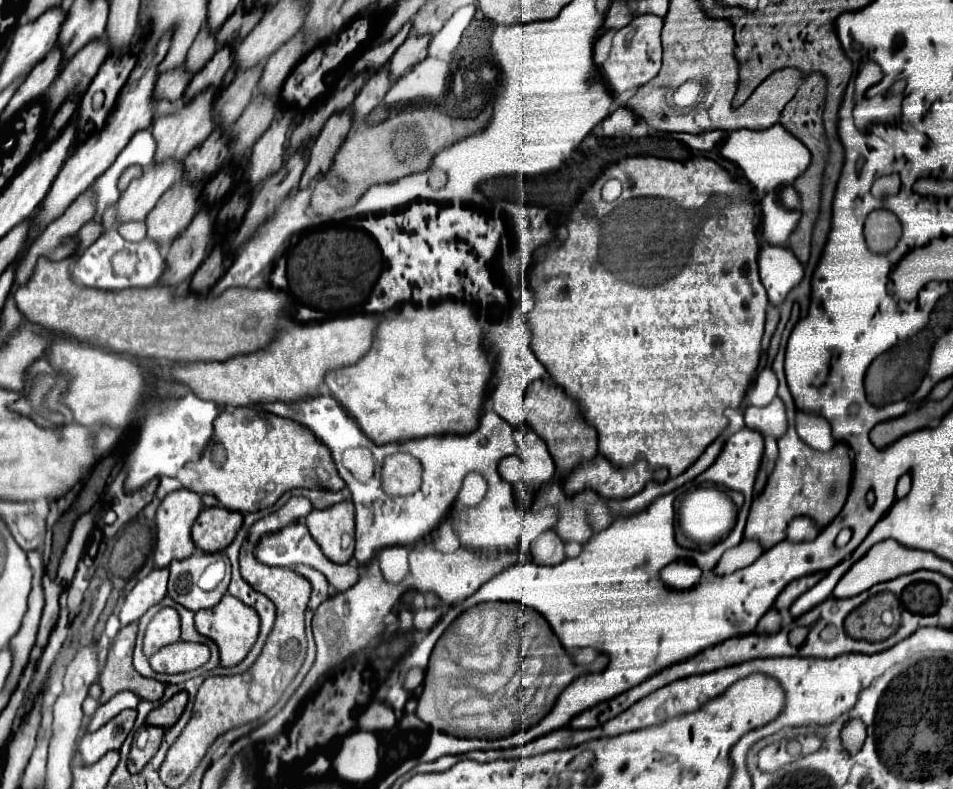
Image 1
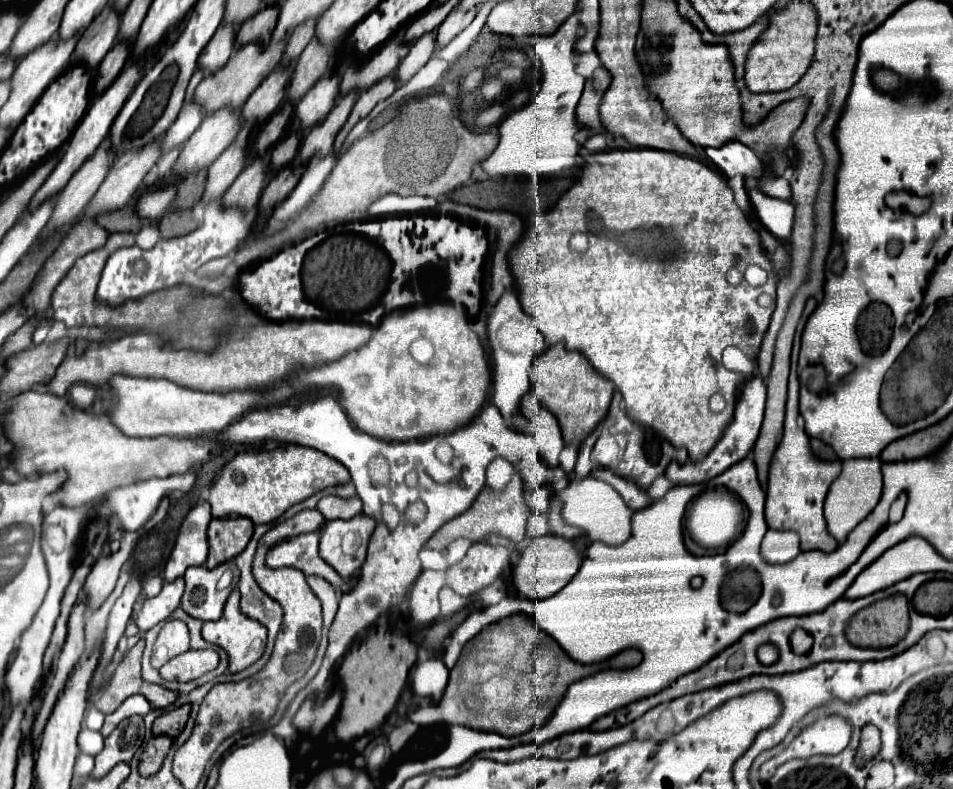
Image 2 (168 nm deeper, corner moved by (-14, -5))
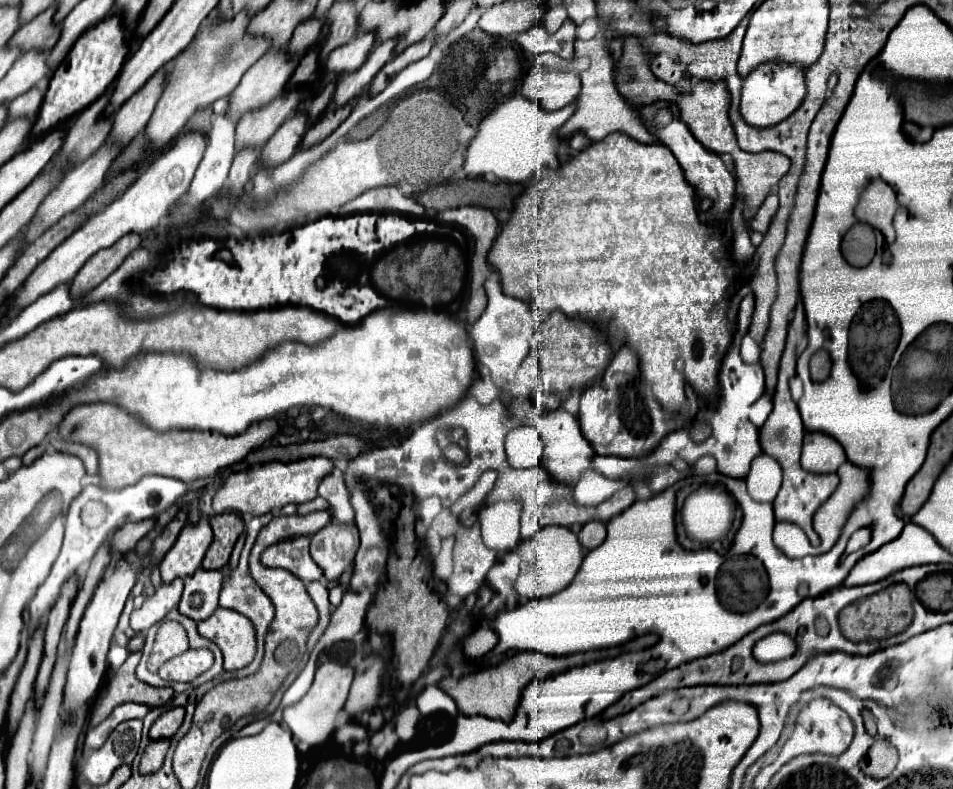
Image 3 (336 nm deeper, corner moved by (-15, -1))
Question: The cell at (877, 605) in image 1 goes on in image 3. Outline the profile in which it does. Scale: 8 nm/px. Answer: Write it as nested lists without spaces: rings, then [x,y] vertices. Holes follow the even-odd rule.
[[[906,583],[890,585],[866,599],[860,599],[840,611],[840,631],[848,641],[882,641],[902,633],[912,623],[912,591]]]

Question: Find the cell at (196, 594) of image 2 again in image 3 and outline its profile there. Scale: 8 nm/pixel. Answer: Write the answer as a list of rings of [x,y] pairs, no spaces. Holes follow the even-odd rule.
[[[198,569],[194,575],[184,577],[184,593],[178,611],[194,621],[208,619],[218,609],[218,595],[224,583],[224,573],[220,569],[208,571]]]

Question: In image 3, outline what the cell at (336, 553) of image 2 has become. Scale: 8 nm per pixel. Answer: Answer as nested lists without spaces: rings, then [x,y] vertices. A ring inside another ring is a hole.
[[[328,523],[322,531],[312,535],[310,555],[324,569],[328,581],[336,581],[348,565],[352,565],[358,551],[358,531],[354,523]]]

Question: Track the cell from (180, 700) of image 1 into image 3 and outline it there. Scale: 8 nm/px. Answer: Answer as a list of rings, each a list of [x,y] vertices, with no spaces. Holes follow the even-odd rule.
[[[172,707],[162,713],[150,727],[150,739],[170,739],[184,719],[184,707]]]

